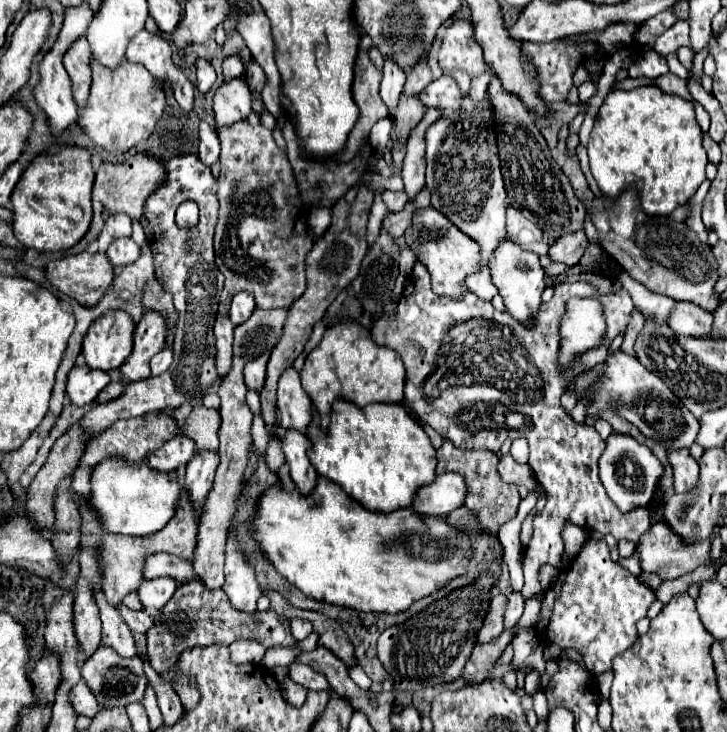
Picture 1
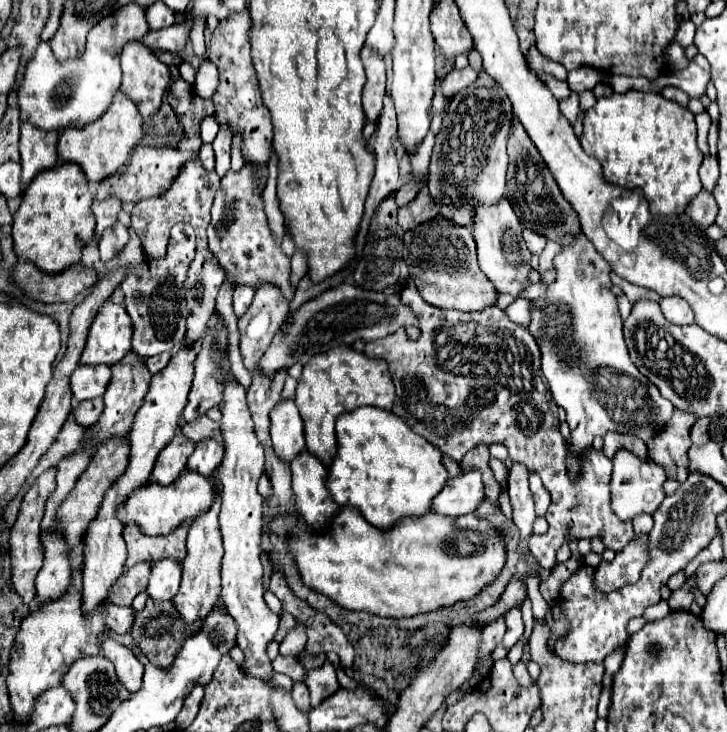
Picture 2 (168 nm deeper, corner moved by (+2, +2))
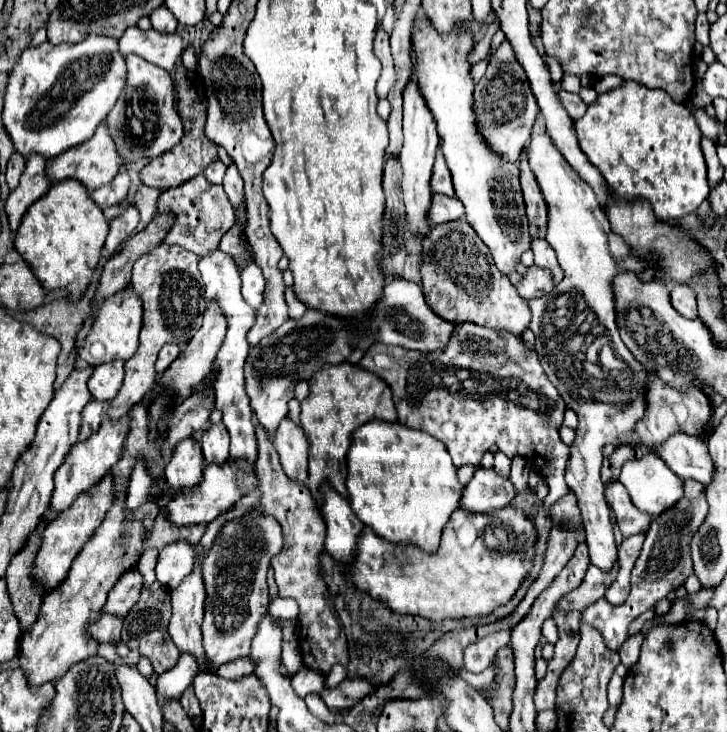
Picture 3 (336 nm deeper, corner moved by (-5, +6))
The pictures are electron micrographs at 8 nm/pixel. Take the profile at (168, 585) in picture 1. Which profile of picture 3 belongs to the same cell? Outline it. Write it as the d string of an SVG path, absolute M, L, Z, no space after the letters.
M173 542L173 546L165 546L159 552L157 580L167 588L179 586L181 580L191 574L195 554L197 552L189 542Z

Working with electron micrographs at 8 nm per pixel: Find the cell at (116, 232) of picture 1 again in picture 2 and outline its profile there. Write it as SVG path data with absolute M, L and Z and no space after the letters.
M108 198L104 202L98 202L98 200L92 202L92 212L96 216L96 236L100 236L106 228L118 222L120 210L122 210L122 204L118 198Z

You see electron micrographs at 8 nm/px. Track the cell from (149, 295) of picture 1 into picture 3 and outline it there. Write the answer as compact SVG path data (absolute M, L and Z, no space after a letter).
M161 242L159 246L151 248L133 264L133 278L131 286L143 300L143 330L139 338L139 350L131 360L125 362L125 382L119 394L107 404L103 416L107 420L117 420L127 416L129 410L139 404L147 392L151 392L157 384L155 360L163 344L187 344L199 326L203 324L205 312L205 298L203 298L203 280L197 270L199 256L183 250L181 246L171 246Z

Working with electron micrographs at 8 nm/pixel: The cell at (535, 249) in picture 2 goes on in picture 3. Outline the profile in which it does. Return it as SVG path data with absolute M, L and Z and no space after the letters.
M537 238L533 242L533 254L535 254L535 266L551 270L551 276L555 278L555 284L559 284L563 280L563 270L559 266L557 256L555 256L555 250L549 246L549 242Z

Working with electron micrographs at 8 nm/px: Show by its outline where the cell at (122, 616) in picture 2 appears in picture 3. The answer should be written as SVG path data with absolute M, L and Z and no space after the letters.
M103 614L101 618L97 618L95 622L93 622L93 626L89 626L89 636L95 640L95 642L99 642L99 644L103 644L103 642L115 642L115 640L119 640L119 636L121 636L121 626L123 626L123 620L121 618L117 618L117 616L111 616L111 614Z

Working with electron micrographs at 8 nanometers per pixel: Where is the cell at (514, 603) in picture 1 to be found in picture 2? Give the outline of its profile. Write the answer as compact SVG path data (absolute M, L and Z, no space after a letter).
M504 614L504 618L498 618L496 622L490 622L486 626L484 640L480 644L480 656L484 656L486 652L492 652L498 646L498 642L502 640L504 632L506 632L506 614Z

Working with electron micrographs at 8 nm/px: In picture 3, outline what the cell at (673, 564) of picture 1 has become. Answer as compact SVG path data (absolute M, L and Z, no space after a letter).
M589 566L587 576L583 578L581 586L571 590L571 592L567 592L557 602L557 610L559 612L567 612L567 610L581 610L583 612L585 606L591 606L593 602L597 602L605 594L605 590L615 580L617 572L619 572L619 566L615 566L615 570L611 570L611 574L603 572L603 570L595 568L595 566Z

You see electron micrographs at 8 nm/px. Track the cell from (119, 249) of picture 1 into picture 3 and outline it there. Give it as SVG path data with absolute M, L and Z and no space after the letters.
M123 200L121 204L125 210L119 216L115 216L113 220L109 220L109 236L105 242L105 250L111 254L117 252L117 248L133 234L135 226L139 222L139 210L127 200Z

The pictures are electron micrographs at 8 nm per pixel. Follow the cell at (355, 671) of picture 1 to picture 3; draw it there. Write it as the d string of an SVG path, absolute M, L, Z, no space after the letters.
M336 664L333 666L329 675L325 678L325 687L334 688L345 678L347 678L346 666L343 666L342 664Z

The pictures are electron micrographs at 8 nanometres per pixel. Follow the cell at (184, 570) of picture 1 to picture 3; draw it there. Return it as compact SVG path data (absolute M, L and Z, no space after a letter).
M133 568L125 572L119 582L111 588L109 598L103 606L103 614L115 614L115 616L125 616L133 604L139 600L139 590L143 586L141 574Z

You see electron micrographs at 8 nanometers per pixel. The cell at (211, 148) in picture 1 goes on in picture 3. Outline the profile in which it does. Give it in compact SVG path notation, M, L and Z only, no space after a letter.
M221 160L213 162L207 170L205 170L205 178L211 182L211 184L223 184L223 174L225 174L225 164Z

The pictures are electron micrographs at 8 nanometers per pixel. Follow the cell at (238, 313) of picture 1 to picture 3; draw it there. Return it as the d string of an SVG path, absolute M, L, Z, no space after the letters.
M251 262L241 270L241 282L243 282L243 298L251 308L259 308L263 302L263 292L265 292L265 278L261 270Z

